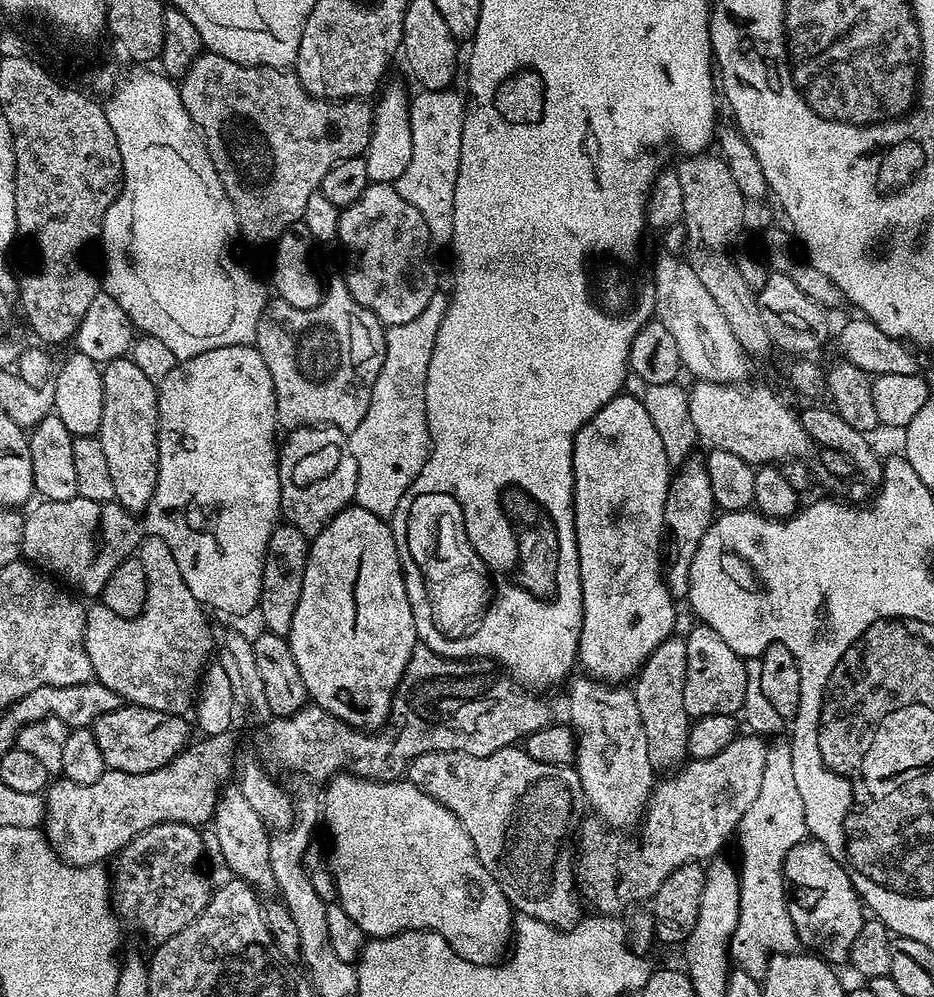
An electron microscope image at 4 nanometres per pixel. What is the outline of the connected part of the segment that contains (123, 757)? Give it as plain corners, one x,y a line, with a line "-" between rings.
121,706
118,710
102,714
91,724
98,750
102,752
105,769
126,774
146,774
166,766
179,752
184,751
190,743
188,724
184,716
171,716
158,710
137,708
135,706

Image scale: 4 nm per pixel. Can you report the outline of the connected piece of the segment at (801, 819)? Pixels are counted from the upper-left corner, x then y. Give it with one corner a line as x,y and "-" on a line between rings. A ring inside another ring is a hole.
781,734
771,737
767,745
762,787
758,789
758,798
754,798
750,810
742,814
738,829
740,913
730,945
730,956
735,965
758,981
763,981
772,957
797,951
801,947
788,909
784,859
795,844
800,844
809,835
802,794
798,794
798,785
794,782
792,741
787,735

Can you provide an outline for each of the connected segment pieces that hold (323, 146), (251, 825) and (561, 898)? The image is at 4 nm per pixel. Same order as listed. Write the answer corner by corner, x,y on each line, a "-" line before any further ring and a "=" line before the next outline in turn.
205,50
188,67
186,74
179,77
178,87
180,89
180,97
182,98
182,106
186,106
186,114
190,114
194,126
199,130
206,150
214,162
214,170
218,170
218,178
222,182
222,186
234,206
239,235
241,237
244,235
252,244
271,245
283,234
286,226
303,220
306,201
309,200
310,194
320,191
320,183
322,182
322,178
326,178
326,170
330,170
330,166
334,166
334,162
342,162
342,158
364,156
368,151
368,143
370,142
370,134
372,133
373,105
364,98
357,98
355,100
319,100
319,98
311,96
304,89
295,71
282,68
246,66
238,62
230,62
230,58
222,58
218,54
=
228,786
221,791
220,800
216,803
216,813
210,821
210,829
216,835
216,848
237,880
251,884
257,893
272,892
276,887
274,870
270,870
270,830
258,818
254,806
242,798
239,787
=
523,747
503,748
489,756
471,756
461,752
431,752
414,758
406,779
446,806
462,822
470,842
474,842
476,857
490,870
509,904
521,916
538,918
555,928
571,930
580,923
582,897
576,883
574,860
564,847
576,820
576,811
584,800
582,782
575,767
534,762

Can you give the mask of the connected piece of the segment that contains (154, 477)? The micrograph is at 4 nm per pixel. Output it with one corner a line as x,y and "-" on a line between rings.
131,358
105,363
102,368
102,422
99,438
106,454
110,478
114,482
115,503
125,510
148,507
158,482
158,418
157,381
151,380

